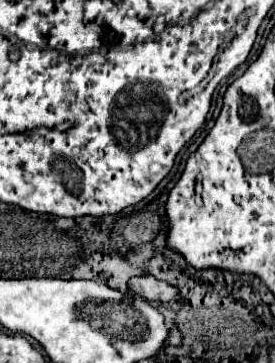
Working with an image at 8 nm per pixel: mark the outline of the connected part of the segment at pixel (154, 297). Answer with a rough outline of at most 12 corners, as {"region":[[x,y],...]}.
{"region":[[151,275],[131,277],[129,293],[147,301],[177,299],[173,285]]}

